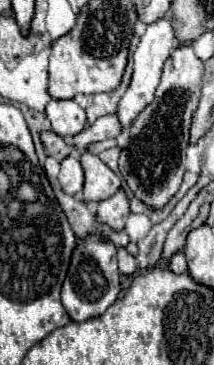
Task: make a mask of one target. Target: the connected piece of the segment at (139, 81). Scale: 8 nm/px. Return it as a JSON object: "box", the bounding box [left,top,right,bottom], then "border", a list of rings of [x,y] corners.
{"box":[118,17,176,131],"border":[[[164,17],[152,25],[146,27],[146,33],[144,37],[140,39],[138,43],[138,49],[134,53],[134,73],[132,73],[132,81],[130,81],[130,87],[126,89],[124,97],[120,99],[118,103],[118,121],[122,125],[122,131],[126,131],[130,127],[130,123],[152,103],[154,99],[154,93],[156,93],[156,87],[160,83],[160,75],[162,75],[162,67],[166,63],[166,59],[170,57],[170,51],[174,51],[176,47],[176,39],[174,39],[174,31],[170,27],[170,19]]]}

